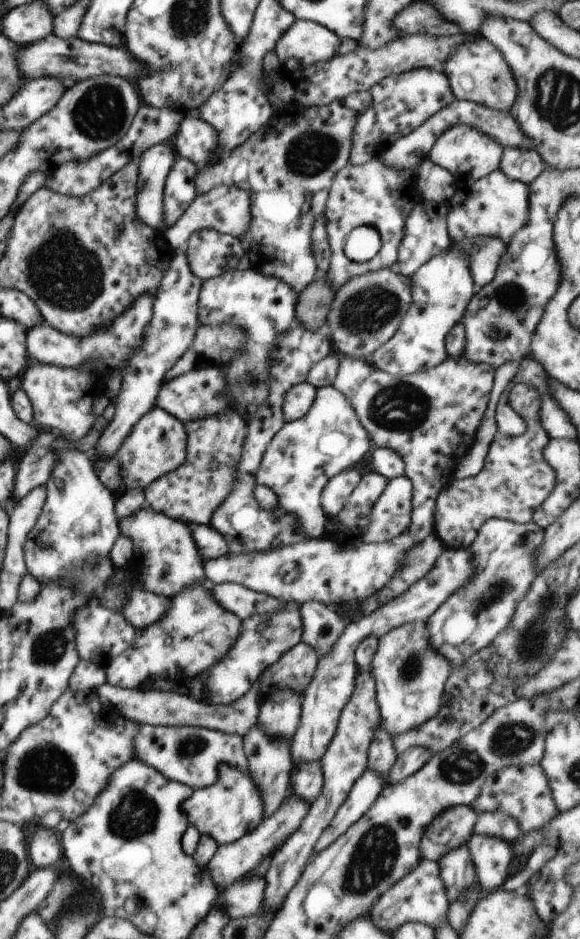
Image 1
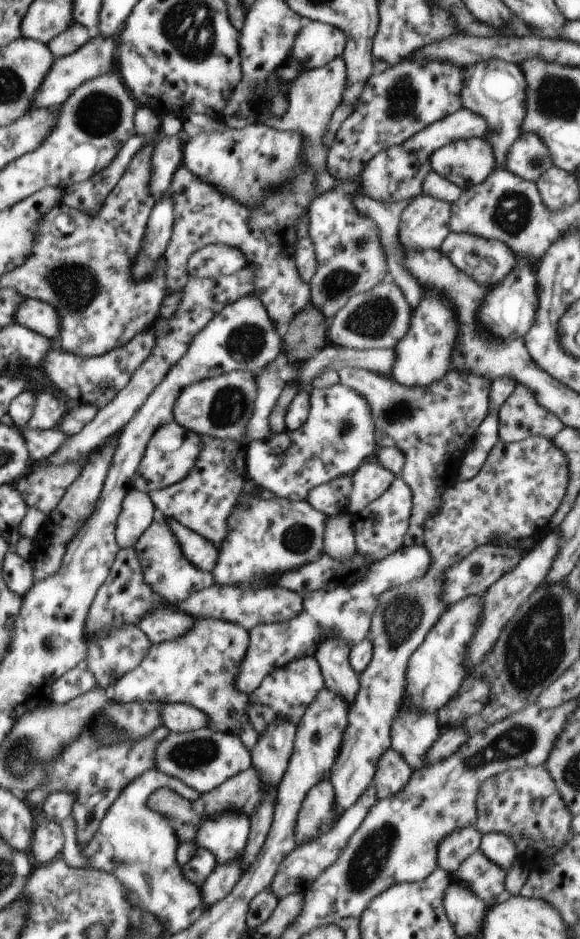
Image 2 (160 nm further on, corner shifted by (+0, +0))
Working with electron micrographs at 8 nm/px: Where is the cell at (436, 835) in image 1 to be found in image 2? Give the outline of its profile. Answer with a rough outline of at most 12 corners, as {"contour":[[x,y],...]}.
{"contour":[[470,826],[443,838],[438,867],[448,874],[480,848]]}

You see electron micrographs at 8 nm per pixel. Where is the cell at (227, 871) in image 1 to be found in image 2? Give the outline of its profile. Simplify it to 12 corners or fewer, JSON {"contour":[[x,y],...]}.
{"contour":[[238,862],[216,865],[201,887],[206,908],[220,902],[242,876]]}

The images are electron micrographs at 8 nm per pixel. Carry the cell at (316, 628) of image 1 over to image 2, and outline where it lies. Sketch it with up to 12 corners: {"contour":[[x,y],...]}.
{"contour":[[323,641],[314,657],[325,687],[349,706],[360,688],[344,641]]}

